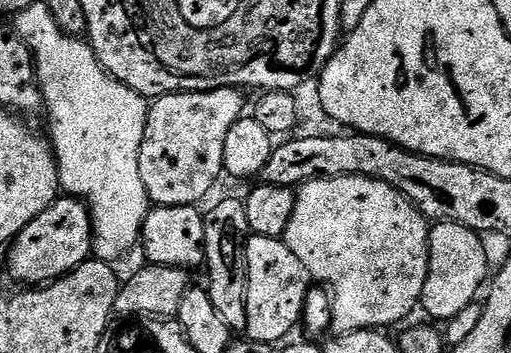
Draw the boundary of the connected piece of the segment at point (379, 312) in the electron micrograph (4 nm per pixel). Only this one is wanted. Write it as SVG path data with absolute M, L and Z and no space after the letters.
M339 176L338 178L316 178L310 182L303 183L295 190L295 210L291 212L291 222L287 224L287 232L283 241L289 245L291 252L299 256L299 264L307 268L310 279L314 283L324 284L331 291L333 302L332 333L337 336L353 336L358 331L376 331L378 328L393 326L401 322L414 309L418 309L423 292L423 284L427 284L427 272L429 271L429 232L430 223L417 211L410 202L395 188L383 184L374 178L363 176Z

